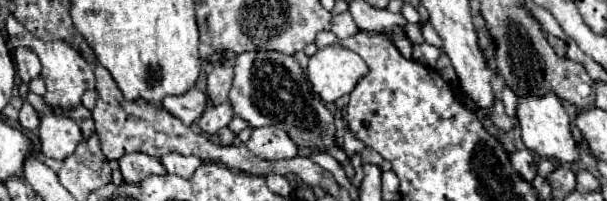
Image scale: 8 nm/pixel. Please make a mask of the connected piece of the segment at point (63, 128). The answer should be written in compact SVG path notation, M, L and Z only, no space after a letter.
M43 115L39 125L41 153L51 159L63 161L81 143L79 125L65 115Z

